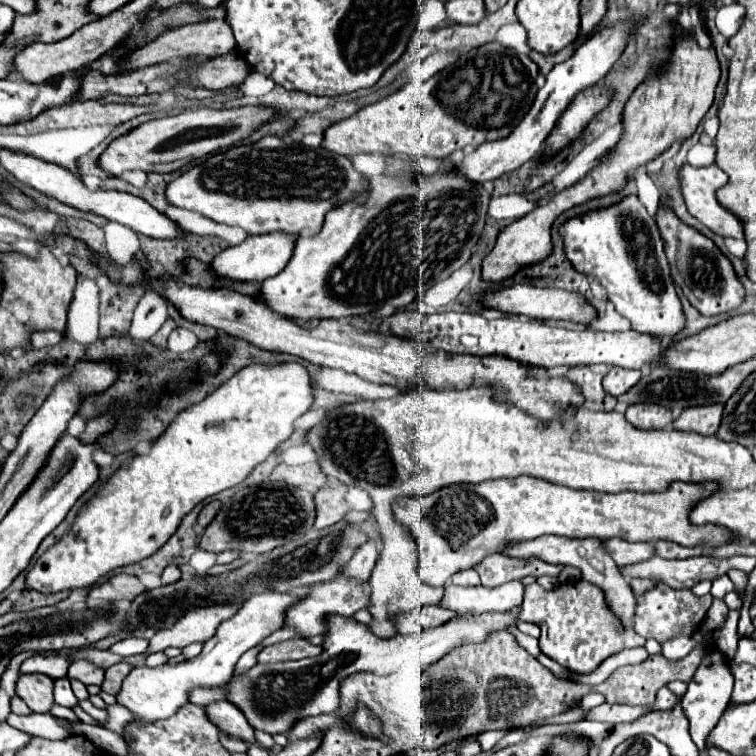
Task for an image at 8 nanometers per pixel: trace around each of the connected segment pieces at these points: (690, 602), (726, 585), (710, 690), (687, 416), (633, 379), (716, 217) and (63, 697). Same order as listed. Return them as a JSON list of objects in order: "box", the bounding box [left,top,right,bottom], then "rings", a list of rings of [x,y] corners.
[{"box":[634,584,712,642],"rings":[[[656,584],[646,594],[638,596],[638,610],[634,612],[634,630],[644,638],[654,638],[658,642],[672,640],[680,634],[694,634],[698,630],[698,622],[704,620],[708,606],[712,604],[712,596],[694,596],[690,590],[672,590],[666,584]]]},{"box":[710,574,734,598],"rings":[[[724,574],[724,576],[720,576],[720,578],[716,578],[714,582],[712,582],[712,590],[710,590],[710,594],[714,596],[714,598],[724,598],[728,592],[732,592],[734,590],[734,584],[732,584],[732,580]]]},{"box":[682,650,734,752],"rings":[[[718,650],[710,652],[708,658],[704,658],[704,666],[700,666],[700,670],[696,672],[696,678],[692,678],[692,682],[688,684],[688,690],[682,698],[682,708],[690,720],[690,736],[700,752],[706,750],[706,738],[712,732],[712,726],[718,724],[722,712],[728,706],[732,686],[734,686],[734,682],[732,682],[732,674],[728,674],[726,660],[720,658]]]},{"box":[674,404,724,436],"rings":[[[704,404],[704,406],[690,406],[684,408],[678,420],[674,420],[674,430],[680,432],[696,432],[702,436],[714,436],[722,422],[724,404]]]},{"box":[604,368,640,396],"rings":[[[612,368],[604,376],[604,390],[612,396],[620,396],[632,388],[640,380],[640,370],[626,370],[626,368]]]},{"box":[680,164,744,238],"rings":[[[690,164],[682,166],[680,170],[680,178],[682,178],[682,192],[684,192],[684,200],[686,200],[686,206],[690,210],[692,216],[696,216],[704,226],[708,226],[714,234],[720,234],[720,236],[732,236],[732,238],[744,238],[744,226],[742,226],[742,220],[730,212],[728,208],[724,208],[718,200],[716,200],[716,190],[722,188],[728,178],[726,174],[716,166],[706,166],[706,168],[694,168]]]},{"box":[54,678,78,708],"rings":[[[58,678],[54,680],[54,698],[56,698],[56,704],[60,706],[66,706],[66,708],[72,708],[78,704],[76,696],[72,694],[72,688],[68,684],[68,678]]]}]

